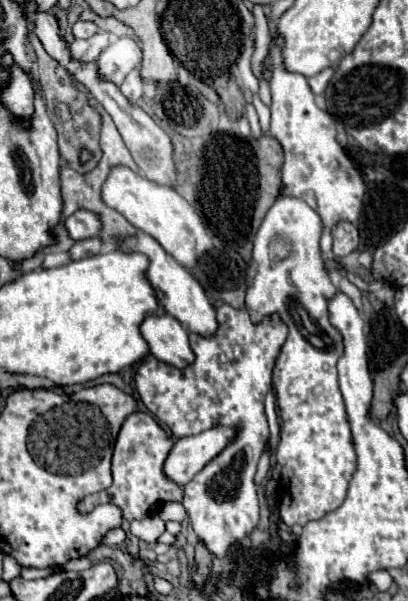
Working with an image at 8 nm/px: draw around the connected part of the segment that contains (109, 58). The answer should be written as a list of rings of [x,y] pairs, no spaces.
[[[122,37],[104,49],[96,63],[98,75],[120,87],[126,75],[140,65],[140,47],[134,39]]]

